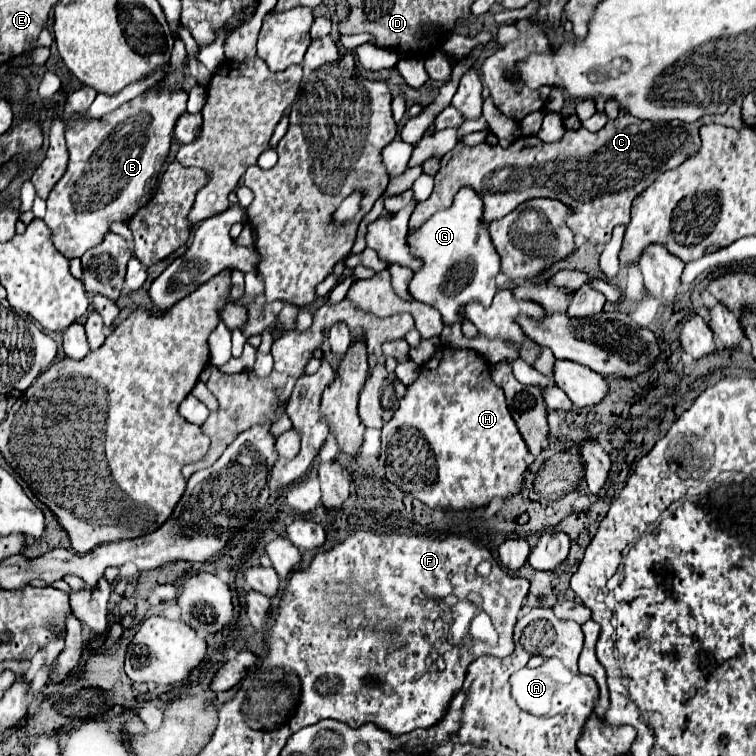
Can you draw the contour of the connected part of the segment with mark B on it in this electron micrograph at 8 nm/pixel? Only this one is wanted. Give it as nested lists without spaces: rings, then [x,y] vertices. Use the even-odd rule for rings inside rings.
[[[80,88],[72,94],[68,94],[64,102],[64,114],[62,122],[66,124],[66,146],[70,152],[68,168],[64,176],[56,182],[48,196],[48,210],[44,216],[44,224],[50,228],[52,244],[54,248],[64,254],[66,258],[80,258],[88,248],[98,244],[102,236],[108,232],[108,224],[112,222],[126,222],[132,218],[140,208],[144,208],[150,202],[150,192],[158,182],[160,168],[168,156],[170,150],[170,138],[174,124],[182,112],[186,112],[186,92],[184,90],[172,90],[172,88],[150,88],[142,96],[122,104],[114,112],[104,114],[102,118],[88,120],[84,112],[88,112],[92,100],[96,98],[94,88]]]

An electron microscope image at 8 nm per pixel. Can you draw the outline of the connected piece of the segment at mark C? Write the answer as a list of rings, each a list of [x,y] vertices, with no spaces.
[[[732,104],[724,114],[702,116],[692,124],[654,124],[622,112],[598,132],[588,132],[584,128],[570,130],[552,144],[546,144],[536,136],[520,136],[508,148],[488,144],[468,148],[456,144],[446,156],[442,156],[442,168],[434,176],[434,192],[426,202],[420,202],[414,208],[410,228],[420,228],[434,212],[450,206],[458,188],[470,186],[484,202],[486,222],[506,216],[530,198],[552,198],[570,208],[572,214],[566,216],[566,224],[572,232],[584,234],[592,244],[606,244],[616,224],[630,222],[632,200],[646,190],[656,176],[676,168],[686,156],[692,156],[692,152],[700,148],[698,128],[710,122],[732,128],[744,126],[740,106]]]

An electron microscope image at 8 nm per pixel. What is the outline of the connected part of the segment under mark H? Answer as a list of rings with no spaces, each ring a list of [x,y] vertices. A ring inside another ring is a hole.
[[[440,344],[434,352],[434,356],[420,366],[420,372],[418,372],[418,378],[408,386],[404,398],[400,400],[398,408],[394,410],[394,416],[382,426],[382,452],[380,452],[380,458],[384,460],[384,470],[386,470],[386,478],[400,486],[404,492],[410,492],[412,496],[416,496],[418,500],[422,500],[426,506],[430,508],[442,508],[442,510],[464,510],[464,508],[480,508],[480,506],[486,506],[492,498],[496,496],[508,496],[508,494],[516,494],[520,490],[520,482],[522,482],[522,476],[526,472],[526,458],[528,454],[528,448],[508,412],[508,406],[506,406],[506,400],[504,400],[504,392],[500,386],[494,384],[492,376],[490,376],[490,366],[488,362],[478,356],[474,350],[460,350],[460,348],[446,348],[444,344]]]

